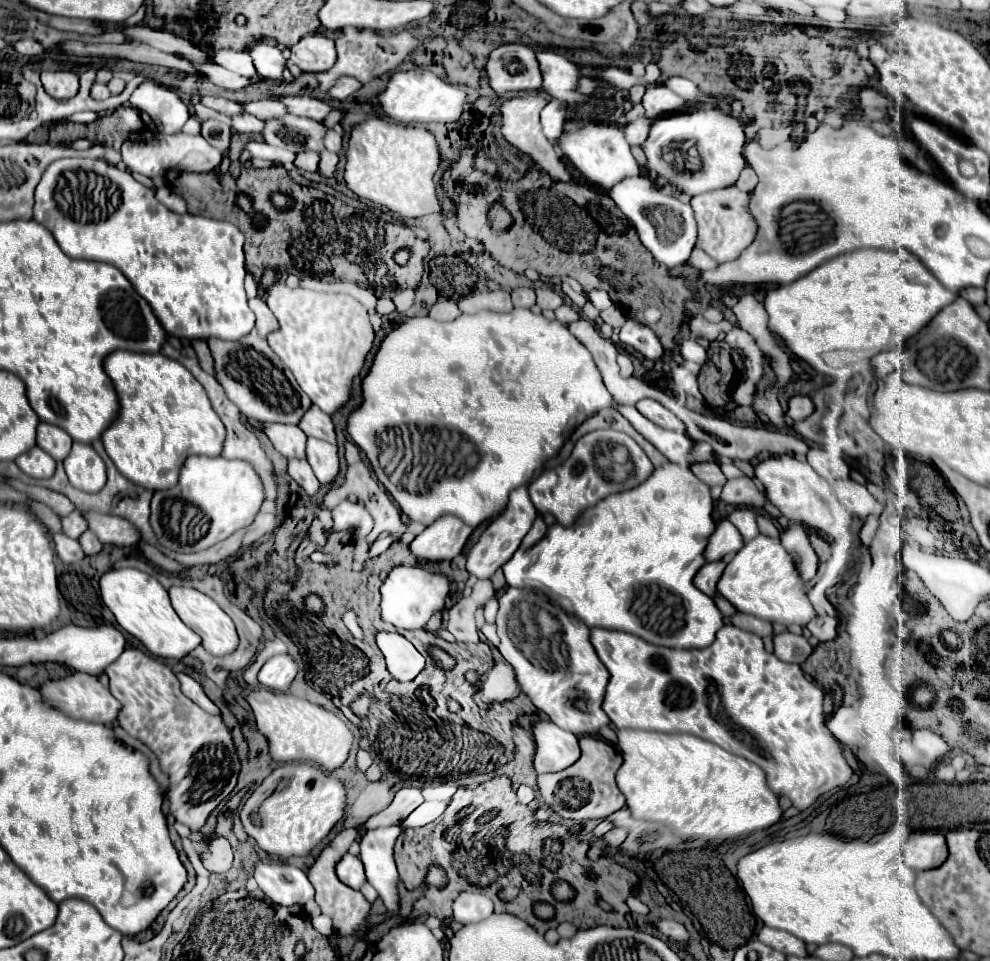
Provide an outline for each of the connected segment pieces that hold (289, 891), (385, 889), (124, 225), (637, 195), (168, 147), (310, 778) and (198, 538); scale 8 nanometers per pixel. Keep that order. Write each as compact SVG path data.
M260 861L256 863L254 879L264 895L276 905L304 907L310 899L314 899L314 887L310 885L306 873L294 865L282 861Z
M384 827L366 831L360 841L360 859L368 871L368 883L378 891L380 899L394 899L394 917L400 913L398 897L398 871L394 865L392 849L394 841L402 833L402 827Z
M58 159L54 161L52 165L48 165L48 169L44 171L42 175L42 181L38 183L36 187L36 205L34 205L34 221L42 223L48 231L52 231L52 235L56 237L58 233L58 245L60 249L72 257L72 259L92 259L92 261L104 261L104 263L110 263L114 267L118 267L126 277L128 281L134 285L134 289L138 291L138 295L142 295L154 315L158 317L158 321L162 323L162 327L168 331L168 335L174 335L178 339L208 339L208 337L218 337L218 339L226 339L226 341L238 341L242 339L246 333L250 333L254 329L254 313L250 311L248 307L248 301L246 301L246 291L244 291L244 251L242 251L242 245L244 245L244 235L242 231L228 223L228 221L216 221L216 219L208 219L208 217L196 217L196 215L190 215L190 213L184 213L184 215L178 215L178 213L172 213L168 211L156 197L154 197L154 191L144 187L142 183L138 183L128 171L122 171L114 165L108 165L104 159Z
M628 177L614 185L608 195L614 199L614 203L620 207L620 211L634 223L642 245L654 255L658 263L664 263L666 267L678 267L690 259L690 253L698 239L698 223L694 221L694 213L690 209L690 203L682 203L674 197L662 195L650 177Z
M176 133L176 135L166 135L166 139L162 139L156 145L124 141L124 145L122 145L122 161L126 163L126 167L130 171L136 171L136 173L142 173L142 175L148 175L148 177L162 175L168 169L204 173L204 171L214 171L214 169L220 167L220 163L222 163L222 151L216 149L216 147L212 147L202 135Z
M282 765L264 779L264 783L250 795L240 811L242 825L256 843L274 857L288 859L310 855L316 845L320 845L330 829L342 819L346 805L344 785L330 777L326 771L308 765Z
M194 455L184 461L180 481L174 489L154 493L150 525L160 545L178 553L198 553L248 527L260 511L264 497L262 479L250 463Z

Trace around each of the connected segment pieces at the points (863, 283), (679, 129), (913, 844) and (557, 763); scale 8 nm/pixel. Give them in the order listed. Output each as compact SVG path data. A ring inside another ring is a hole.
M858 249L826 261L790 285L770 289L764 305L770 317L770 331L780 335L796 357L804 359L812 369L834 381L848 381L858 371L866 371L872 355L892 351L904 339L916 335L942 307L950 305L954 299L956 293L942 287L926 265L922 265L922 261L918 261L918 257L914 257L910 251Z
M692 111L692 113L674 113L674 115L666 115L660 117L652 123L648 141L644 143L644 153L648 157L648 171L652 175L652 179L656 179L658 175L670 179L670 183L674 183L676 187L680 187L682 191L694 195L712 191L712 189L722 189L728 185L734 185L742 167L746 165L744 157L742 157L742 145L746 141L744 135L744 125L740 119L734 119L732 115L726 115L722 111ZM672 141L692 141L700 159L700 165L696 171L684 171L674 167L672 163L668 163L664 159L664 147L668 147Z
M918 831L904 845L906 865L914 871L926 871L942 865L948 857L946 839L942 833Z
M540 721L534 725L534 741L536 741L534 769L538 775L562 771L580 757L576 735L560 729L552 721Z

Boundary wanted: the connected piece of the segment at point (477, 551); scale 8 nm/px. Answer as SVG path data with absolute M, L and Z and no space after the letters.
M526 487L514 489L514 493L510 493L510 501L508 501L504 513L498 515L498 517L488 525L488 529L480 535L480 541L472 547L472 551L470 551L470 555L468 555L468 563L466 563L468 573L476 575L478 579L488 579L488 577L492 577L494 571L496 571L500 565L504 565L504 563L514 555L514 551L518 549L522 537L530 531L534 519L536 519L536 509L534 509L534 505L530 503L530 497L528 497Z

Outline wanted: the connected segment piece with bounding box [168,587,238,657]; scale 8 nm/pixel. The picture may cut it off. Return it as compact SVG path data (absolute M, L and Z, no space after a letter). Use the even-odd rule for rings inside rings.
M170 587L168 593L170 593L170 601L172 601L172 607L178 613L178 617L192 631L196 631L202 637L202 647L210 655L222 657L222 655L230 655L230 653L236 651L236 647L238 647L238 633L236 633L234 621L220 609L220 605L214 599L210 599L208 595L192 589L192 587Z

